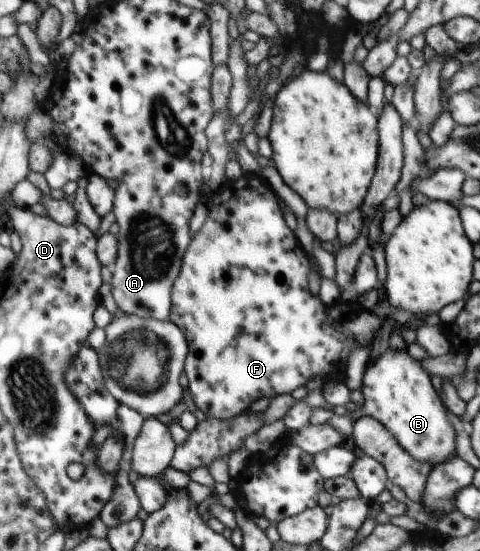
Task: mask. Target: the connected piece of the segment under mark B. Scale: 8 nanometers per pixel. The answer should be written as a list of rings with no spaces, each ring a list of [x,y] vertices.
[[[389,346],[375,361],[369,361],[360,392],[365,402],[361,408],[354,407],[353,412],[350,409],[354,421],[364,415],[378,420],[410,456],[430,462],[432,466],[456,456],[456,434],[446,420],[448,411],[432,386],[431,376],[406,349],[390,349]]]

